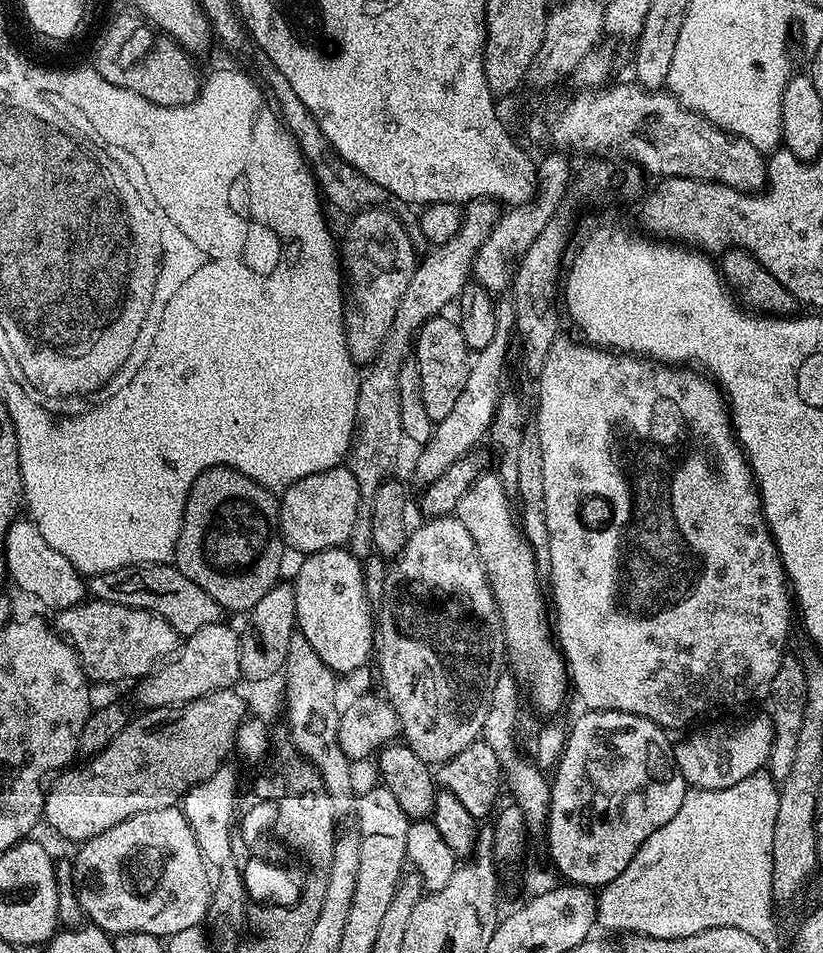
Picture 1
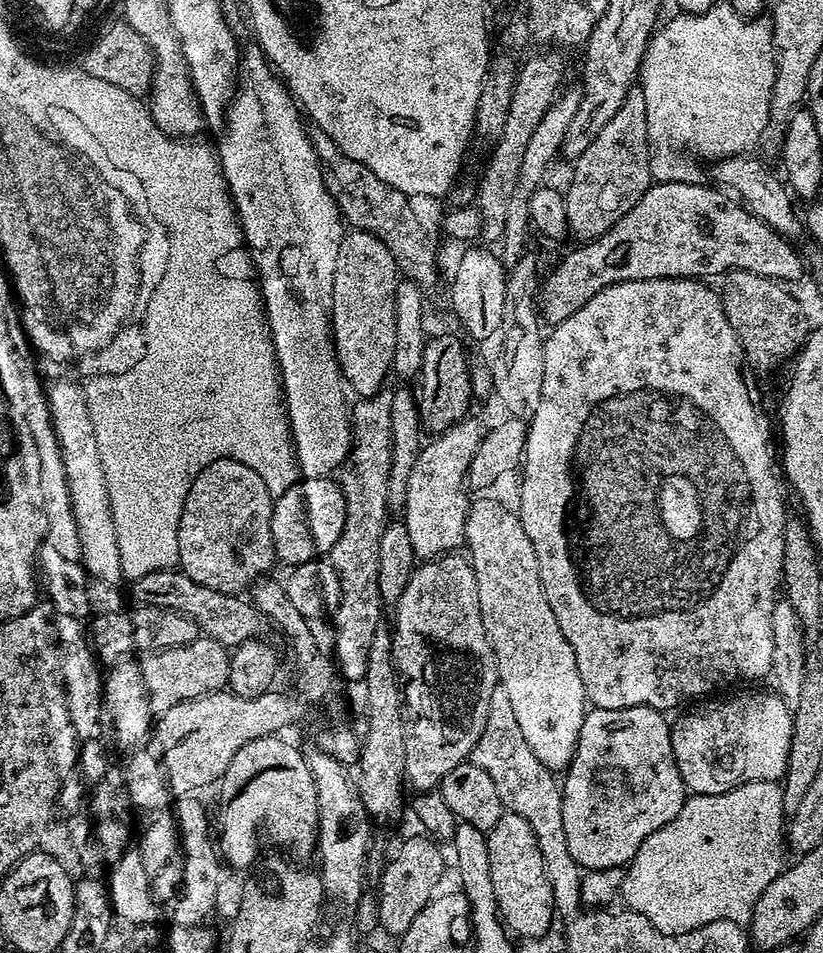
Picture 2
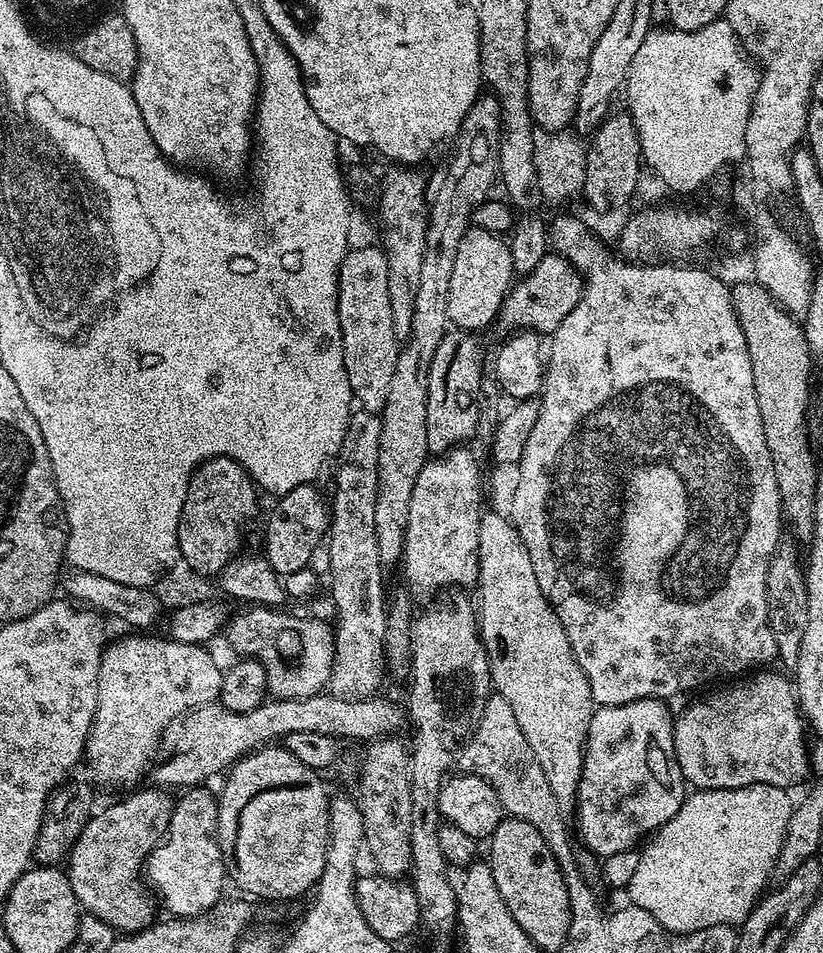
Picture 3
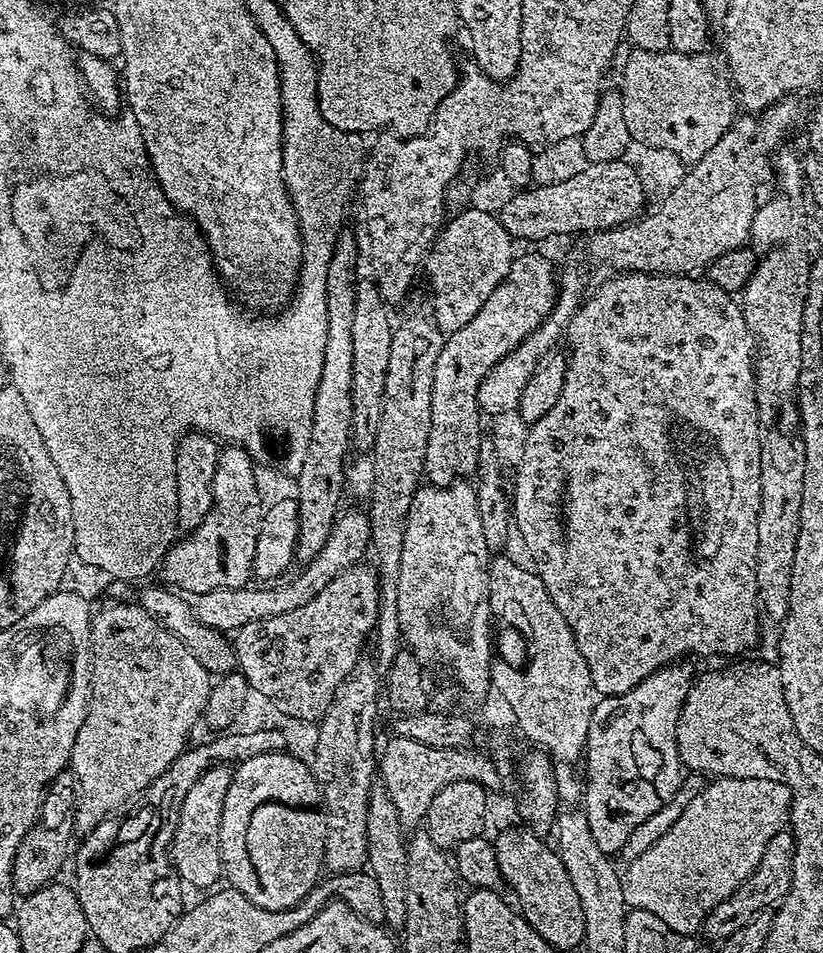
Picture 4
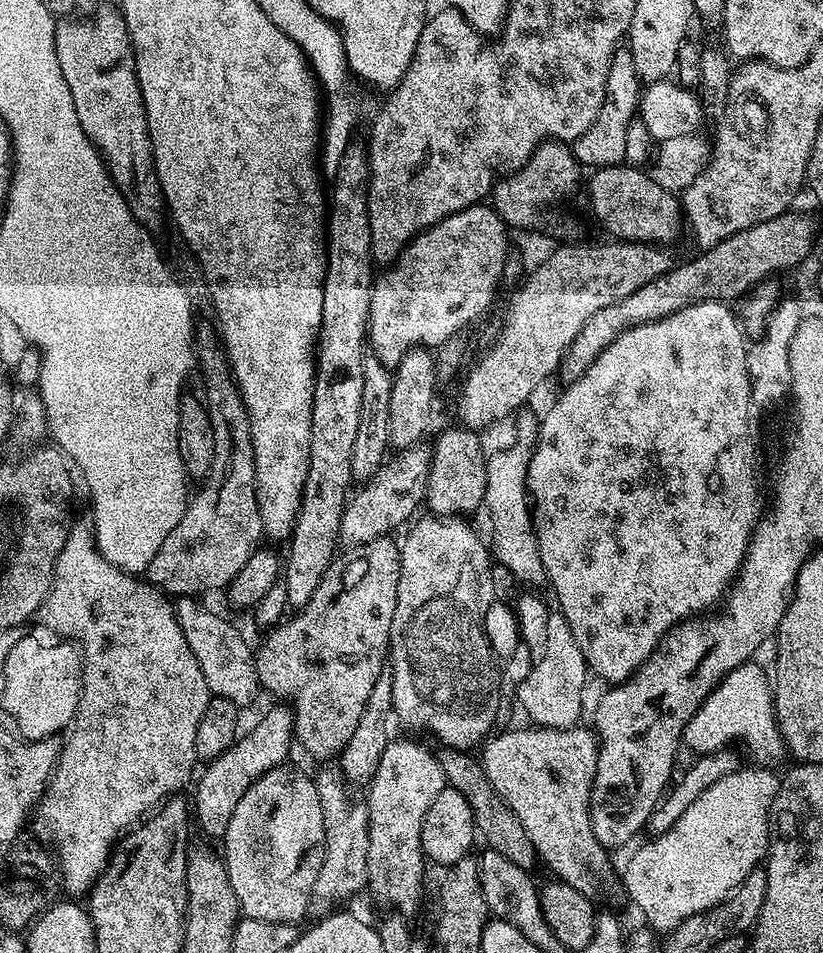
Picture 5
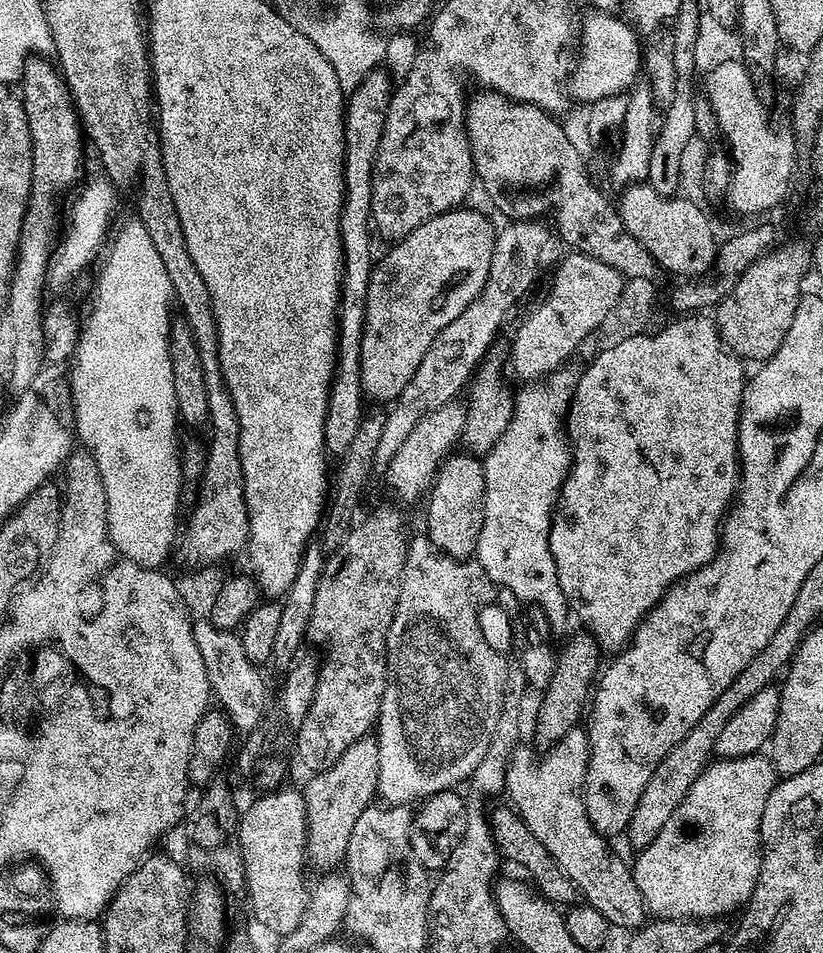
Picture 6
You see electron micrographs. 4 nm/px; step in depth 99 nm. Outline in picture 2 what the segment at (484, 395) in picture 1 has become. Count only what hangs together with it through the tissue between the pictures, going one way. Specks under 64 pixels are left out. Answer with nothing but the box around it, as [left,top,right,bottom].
[402,418,482,561]

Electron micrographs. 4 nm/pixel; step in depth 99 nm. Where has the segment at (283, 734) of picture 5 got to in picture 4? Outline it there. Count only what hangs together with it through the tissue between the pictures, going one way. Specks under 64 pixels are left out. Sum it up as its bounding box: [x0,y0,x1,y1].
[172,763,233,889]

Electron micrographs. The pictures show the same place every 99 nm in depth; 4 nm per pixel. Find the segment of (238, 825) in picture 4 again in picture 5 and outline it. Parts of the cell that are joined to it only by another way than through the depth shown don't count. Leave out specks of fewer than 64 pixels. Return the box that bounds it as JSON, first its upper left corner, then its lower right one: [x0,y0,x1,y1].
[222,766,324,924]

